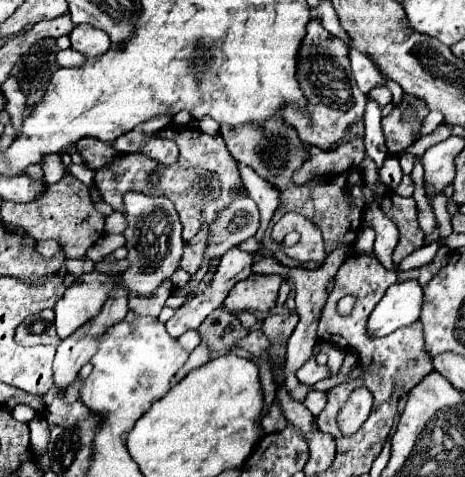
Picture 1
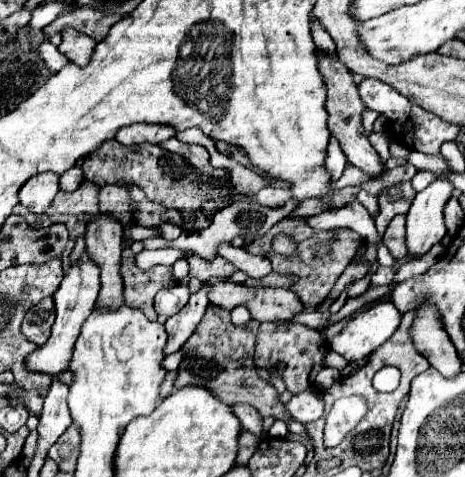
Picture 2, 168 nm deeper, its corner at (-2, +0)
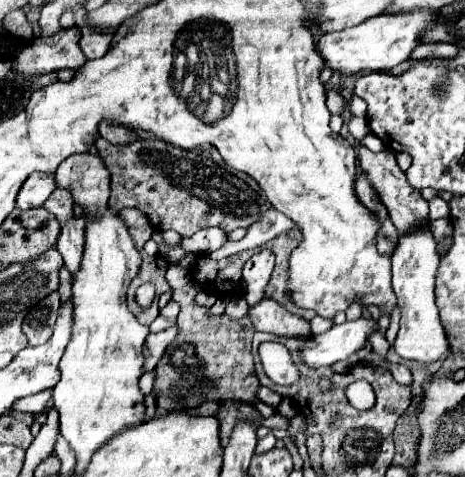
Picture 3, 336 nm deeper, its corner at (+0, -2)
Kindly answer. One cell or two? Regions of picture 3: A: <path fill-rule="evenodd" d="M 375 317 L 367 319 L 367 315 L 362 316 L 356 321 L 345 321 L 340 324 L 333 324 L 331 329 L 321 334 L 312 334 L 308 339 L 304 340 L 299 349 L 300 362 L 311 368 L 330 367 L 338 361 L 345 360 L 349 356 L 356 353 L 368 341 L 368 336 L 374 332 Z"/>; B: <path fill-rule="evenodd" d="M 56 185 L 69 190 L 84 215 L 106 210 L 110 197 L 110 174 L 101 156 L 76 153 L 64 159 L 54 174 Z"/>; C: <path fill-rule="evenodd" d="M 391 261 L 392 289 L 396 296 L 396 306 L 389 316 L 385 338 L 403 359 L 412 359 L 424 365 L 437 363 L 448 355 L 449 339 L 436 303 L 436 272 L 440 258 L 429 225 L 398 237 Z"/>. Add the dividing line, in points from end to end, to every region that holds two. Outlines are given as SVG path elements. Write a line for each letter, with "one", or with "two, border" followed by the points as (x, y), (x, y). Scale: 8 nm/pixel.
A: one
B: one
C: two, border (397, 303), (400, 309), (400, 326), (392, 344)

